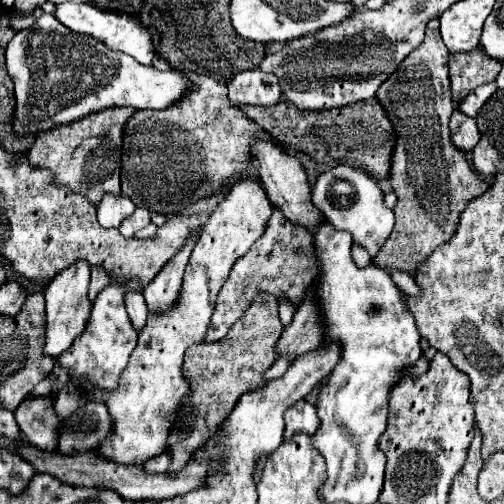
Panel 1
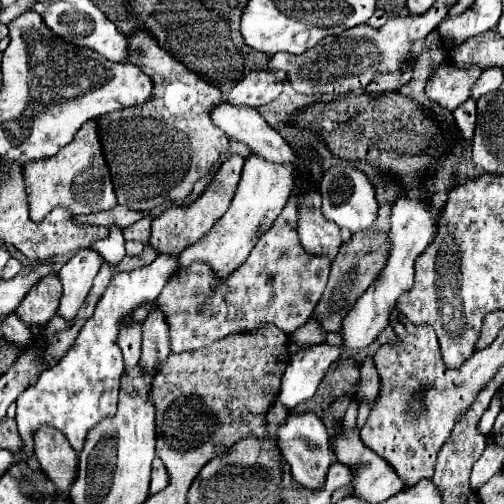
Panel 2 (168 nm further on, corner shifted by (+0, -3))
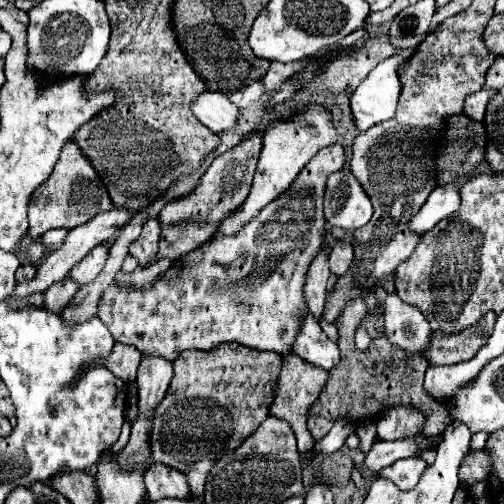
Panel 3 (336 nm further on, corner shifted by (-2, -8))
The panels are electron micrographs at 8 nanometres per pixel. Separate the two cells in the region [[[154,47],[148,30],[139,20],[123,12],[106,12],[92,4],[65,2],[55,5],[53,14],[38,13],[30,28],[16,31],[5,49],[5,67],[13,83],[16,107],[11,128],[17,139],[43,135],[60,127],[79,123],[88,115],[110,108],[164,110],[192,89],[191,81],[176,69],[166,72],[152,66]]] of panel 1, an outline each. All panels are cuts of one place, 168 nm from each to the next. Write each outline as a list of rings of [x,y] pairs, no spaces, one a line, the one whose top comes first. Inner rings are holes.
[[[65,2],[55,5],[53,15],[65,28],[72,30],[72,32],[92,36],[92,39],[104,44],[113,52],[131,56],[140,64],[152,65],[155,53],[151,36],[140,21],[133,18],[133,16],[119,11],[106,12],[99,10],[98,7],[94,7],[92,4],[79,2]]]
[[[38,13],[30,28],[16,31],[5,49],[5,67],[13,83],[16,107],[12,113],[11,128],[17,139],[43,135],[60,127],[79,123],[88,115],[107,111],[110,108],[129,107],[135,110],[164,110],[180,100],[184,93],[192,89],[191,81],[180,75],[176,69],[166,72],[152,65],[140,64],[131,56],[113,52],[92,36],[72,32],[65,28],[53,14]]]

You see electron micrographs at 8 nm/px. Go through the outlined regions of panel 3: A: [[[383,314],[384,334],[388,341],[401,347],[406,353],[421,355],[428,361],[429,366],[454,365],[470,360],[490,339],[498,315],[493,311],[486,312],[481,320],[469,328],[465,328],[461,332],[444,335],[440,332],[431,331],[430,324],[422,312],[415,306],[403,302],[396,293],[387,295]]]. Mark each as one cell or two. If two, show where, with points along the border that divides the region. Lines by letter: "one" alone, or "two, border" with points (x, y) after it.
A: two, border (431, 331), (429, 342), (421, 355)

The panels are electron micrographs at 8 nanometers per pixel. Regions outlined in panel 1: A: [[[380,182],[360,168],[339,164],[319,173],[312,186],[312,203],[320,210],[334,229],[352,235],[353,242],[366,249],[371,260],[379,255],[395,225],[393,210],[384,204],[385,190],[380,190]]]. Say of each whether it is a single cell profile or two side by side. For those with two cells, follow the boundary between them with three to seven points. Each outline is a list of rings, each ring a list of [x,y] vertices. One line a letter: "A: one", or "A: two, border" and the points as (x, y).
A: one

